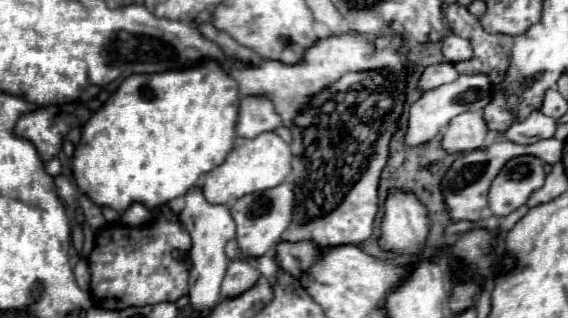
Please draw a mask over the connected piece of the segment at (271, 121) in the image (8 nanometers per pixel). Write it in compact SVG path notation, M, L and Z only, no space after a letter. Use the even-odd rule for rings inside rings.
M243 96L239 122L237 122L237 136L253 138L261 132L269 132L281 126L281 116L275 112L273 102L269 96Z

